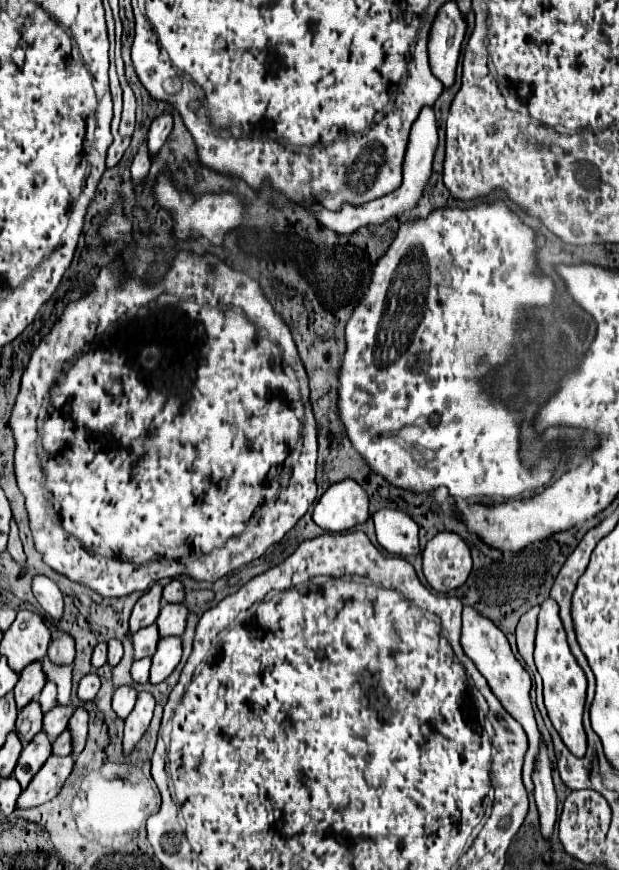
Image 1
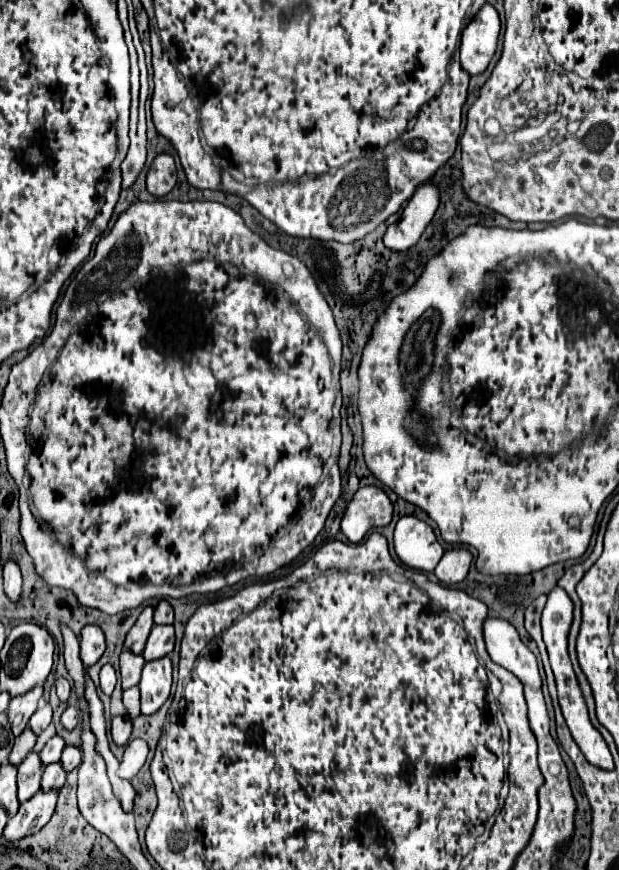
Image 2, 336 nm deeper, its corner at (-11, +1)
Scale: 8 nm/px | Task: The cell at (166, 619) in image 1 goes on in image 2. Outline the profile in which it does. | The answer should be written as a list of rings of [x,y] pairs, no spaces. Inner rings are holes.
[[[153,626],[151,634],[147,638],[145,650],[143,650],[143,658],[147,662],[157,660],[157,658],[163,658],[163,656],[171,654],[173,644],[175,644],[173,626]]]

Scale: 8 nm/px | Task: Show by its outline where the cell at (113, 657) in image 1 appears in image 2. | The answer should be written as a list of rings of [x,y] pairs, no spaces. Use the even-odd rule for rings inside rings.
[[[105,664],[105,666],[101,668],[99,680],[101,680],[101,690],[103,690],[107,696],[111,696],[113,688],[115,688],[115,670],[113,670],[111,664]]]

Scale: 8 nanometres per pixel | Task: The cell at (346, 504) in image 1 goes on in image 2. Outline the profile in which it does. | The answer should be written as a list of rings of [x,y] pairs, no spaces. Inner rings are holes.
[[[377,486],[359,488],[341,520],[341,530],[351,542],[361,542],[369,530],[387,526],[393,518],[393,504]]]

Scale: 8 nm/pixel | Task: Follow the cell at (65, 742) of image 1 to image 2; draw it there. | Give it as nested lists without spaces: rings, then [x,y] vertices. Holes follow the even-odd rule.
[[[49,764],[43,770],[43,778],[41,778],[41,790],[49,792],[49,790],[61,790],[65,784],[65,770],[61,768],[61,764]]]

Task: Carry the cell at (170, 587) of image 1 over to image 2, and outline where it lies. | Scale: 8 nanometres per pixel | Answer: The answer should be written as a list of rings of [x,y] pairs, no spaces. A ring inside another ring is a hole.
[[[159,600],[155,606],[155,624],[173,624],[173,608],[167,600]]]

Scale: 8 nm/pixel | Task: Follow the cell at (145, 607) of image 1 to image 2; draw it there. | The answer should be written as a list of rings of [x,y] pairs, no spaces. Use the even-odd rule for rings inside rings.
[[[147,606],[141,612],[141,616],[137,618],[135,626],[129,630],[129,634],[125,638],[125,648],[131,650],[133,654],[141,654],[143,648],[145,648],[145,640],[147,640],[151,628],[153,628],[153,608]]]

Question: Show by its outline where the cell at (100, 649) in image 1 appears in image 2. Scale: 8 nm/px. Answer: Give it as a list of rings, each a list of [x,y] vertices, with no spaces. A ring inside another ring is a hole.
[[[95,624],[85,626],[81,630],[79,636],[79,644],[81,644],[81,660],[85,666],[93,666],[101,654],[105,652],[105,638],[103,638],[103,630]]]

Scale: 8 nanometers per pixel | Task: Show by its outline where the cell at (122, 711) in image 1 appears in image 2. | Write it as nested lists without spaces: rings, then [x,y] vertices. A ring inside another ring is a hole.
[[[123,716],[113,718],[113,722],[111,722],[111,740],[117,746],[125,746],[129,742],[129,736],[131,736],[131,722]]]

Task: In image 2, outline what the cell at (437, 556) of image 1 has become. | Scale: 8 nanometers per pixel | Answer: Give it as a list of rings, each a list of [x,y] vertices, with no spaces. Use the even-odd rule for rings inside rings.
[[[447,550],[435,568],[435,576],[443,584],[451,586],[467,576],[469,566],[471,566],[471,554],[467,550]]]

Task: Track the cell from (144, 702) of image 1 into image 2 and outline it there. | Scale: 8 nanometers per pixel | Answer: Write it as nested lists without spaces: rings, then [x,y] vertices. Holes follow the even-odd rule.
[[[131,740],[125,748],[125,754],[123,754],[123,760],[119,764],[117,776],[125,778],[125,780],[131,780],[139,772],[139,768],[145,764],[147,752],[149,752],[149,746],[145,744],[145,740]]]

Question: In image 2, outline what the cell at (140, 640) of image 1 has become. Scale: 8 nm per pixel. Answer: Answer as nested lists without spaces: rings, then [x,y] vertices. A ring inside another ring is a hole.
[[[123,650],[121,656],[119,656],[119,672],[121,672],[121,686],[123,690],[127,688],[133,688],[139,684],[139,678],[141,678],[141,670],[143,670],[143,656],[137,656],[129,650]]]

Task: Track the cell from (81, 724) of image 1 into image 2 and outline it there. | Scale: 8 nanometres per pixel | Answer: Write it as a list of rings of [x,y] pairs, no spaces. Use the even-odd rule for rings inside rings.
[[[67,746],[67,748],[63,750],[63,756],[61,756],[61,766],[65,768],[65,772],[71,772],[71,770],[75,770],[79,764],[81,764],[81,752],[79,752],[79,748]]]

